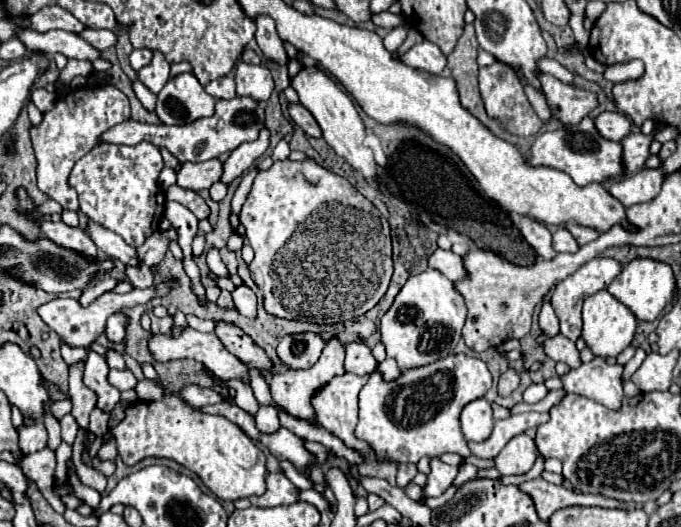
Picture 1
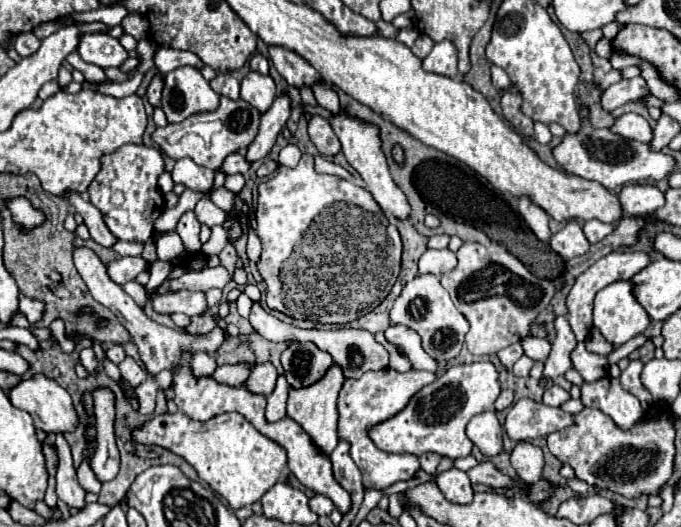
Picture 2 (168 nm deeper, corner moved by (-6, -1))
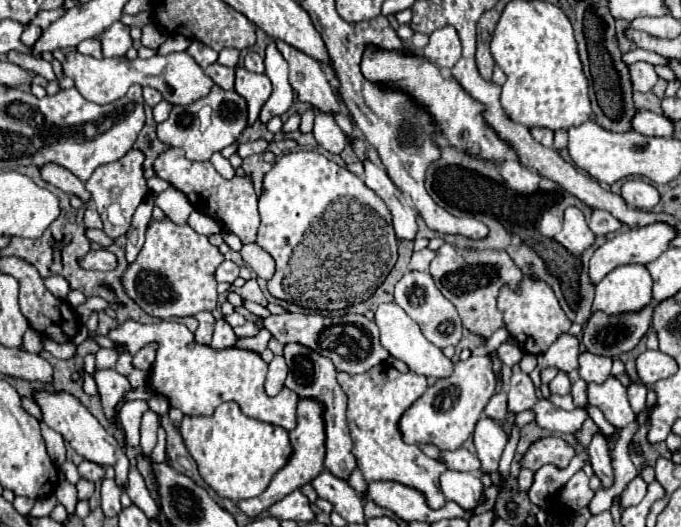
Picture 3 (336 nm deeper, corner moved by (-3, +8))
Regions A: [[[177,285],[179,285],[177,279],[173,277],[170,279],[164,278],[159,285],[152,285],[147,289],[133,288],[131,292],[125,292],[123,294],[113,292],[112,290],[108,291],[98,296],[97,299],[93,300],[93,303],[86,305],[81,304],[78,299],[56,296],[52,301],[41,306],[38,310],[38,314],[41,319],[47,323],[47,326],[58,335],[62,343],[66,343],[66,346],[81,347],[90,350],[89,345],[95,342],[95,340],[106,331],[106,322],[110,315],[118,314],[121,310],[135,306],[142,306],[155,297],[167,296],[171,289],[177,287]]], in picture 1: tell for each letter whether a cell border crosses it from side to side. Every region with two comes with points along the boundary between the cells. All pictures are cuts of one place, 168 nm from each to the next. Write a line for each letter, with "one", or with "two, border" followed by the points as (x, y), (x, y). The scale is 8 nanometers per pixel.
A: one

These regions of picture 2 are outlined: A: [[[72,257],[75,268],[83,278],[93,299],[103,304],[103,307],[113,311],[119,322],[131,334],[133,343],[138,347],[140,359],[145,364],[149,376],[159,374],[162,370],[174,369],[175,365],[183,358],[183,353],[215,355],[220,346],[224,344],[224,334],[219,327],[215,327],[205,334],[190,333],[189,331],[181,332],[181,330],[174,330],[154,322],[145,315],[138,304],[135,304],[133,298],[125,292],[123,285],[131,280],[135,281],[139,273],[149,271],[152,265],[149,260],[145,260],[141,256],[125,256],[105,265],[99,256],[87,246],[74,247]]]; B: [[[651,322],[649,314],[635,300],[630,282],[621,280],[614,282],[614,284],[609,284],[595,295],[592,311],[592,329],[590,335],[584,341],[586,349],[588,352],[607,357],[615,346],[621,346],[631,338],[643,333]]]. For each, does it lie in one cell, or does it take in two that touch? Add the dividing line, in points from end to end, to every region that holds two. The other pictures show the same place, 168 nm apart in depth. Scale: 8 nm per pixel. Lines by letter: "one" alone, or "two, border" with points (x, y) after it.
A: two, border (106, 265), (107, 274), (114, 281), (122, 285)
B: two, border (592, 327), (594, 326), (613, 347)

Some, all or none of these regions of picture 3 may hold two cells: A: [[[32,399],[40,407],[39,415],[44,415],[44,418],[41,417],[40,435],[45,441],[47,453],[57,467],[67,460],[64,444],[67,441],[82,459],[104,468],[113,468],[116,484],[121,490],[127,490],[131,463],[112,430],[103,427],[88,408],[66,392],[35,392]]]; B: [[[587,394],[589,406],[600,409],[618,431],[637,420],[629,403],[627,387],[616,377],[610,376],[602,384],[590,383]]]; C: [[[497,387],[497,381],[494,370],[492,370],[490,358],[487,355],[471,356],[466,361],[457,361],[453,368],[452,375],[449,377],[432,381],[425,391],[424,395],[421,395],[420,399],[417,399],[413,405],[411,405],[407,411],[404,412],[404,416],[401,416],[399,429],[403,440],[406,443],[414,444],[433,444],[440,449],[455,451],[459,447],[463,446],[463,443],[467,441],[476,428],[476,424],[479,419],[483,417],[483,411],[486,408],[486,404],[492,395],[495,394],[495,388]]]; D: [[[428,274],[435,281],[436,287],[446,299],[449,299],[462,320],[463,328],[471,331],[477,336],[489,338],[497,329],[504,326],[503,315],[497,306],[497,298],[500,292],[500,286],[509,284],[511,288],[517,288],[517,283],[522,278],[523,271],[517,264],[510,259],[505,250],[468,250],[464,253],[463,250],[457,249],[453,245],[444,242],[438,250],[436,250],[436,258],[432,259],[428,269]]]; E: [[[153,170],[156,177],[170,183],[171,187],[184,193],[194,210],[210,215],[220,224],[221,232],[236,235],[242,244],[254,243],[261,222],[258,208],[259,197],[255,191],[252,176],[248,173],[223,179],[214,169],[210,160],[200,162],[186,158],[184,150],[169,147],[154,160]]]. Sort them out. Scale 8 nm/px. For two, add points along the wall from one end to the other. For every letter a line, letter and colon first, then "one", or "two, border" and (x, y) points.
A: two, border (41, 421), (53, 428), (63, 438), (64, 442)
B: one
C: one
D: one
E: one

